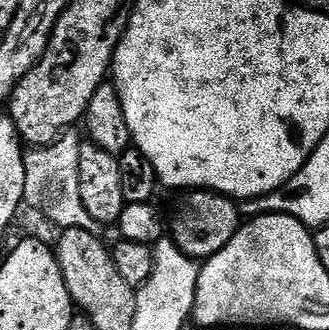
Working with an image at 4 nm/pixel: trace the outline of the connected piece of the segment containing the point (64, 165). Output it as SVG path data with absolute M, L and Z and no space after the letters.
M58 145L35 146L24 151L25 200L24 203L41 212L60 229L77 228L88 230L94 237L104 237L106 225L93 220L81 200L78 176L80 154L77 150L60 152Z

